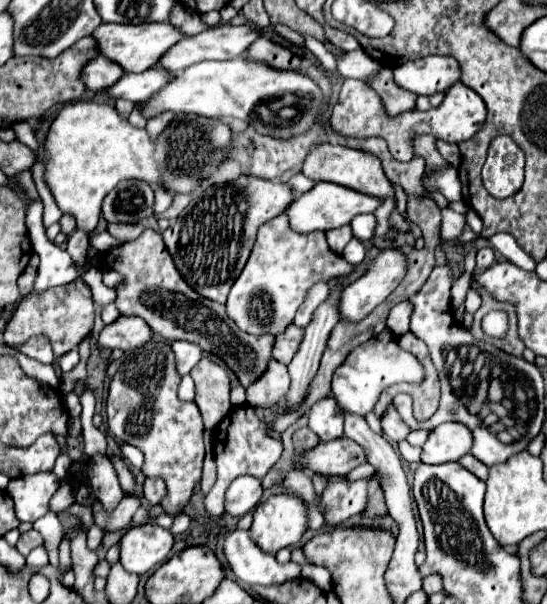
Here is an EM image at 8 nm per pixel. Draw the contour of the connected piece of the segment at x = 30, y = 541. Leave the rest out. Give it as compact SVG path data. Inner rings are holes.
M29 529L27 533L21 533L21 537L19 537L19 541L17 541L17 551L27 557L29 551L31 551L33 547L37 547L37 545L43 545L43 537L41 537L39 531Z

